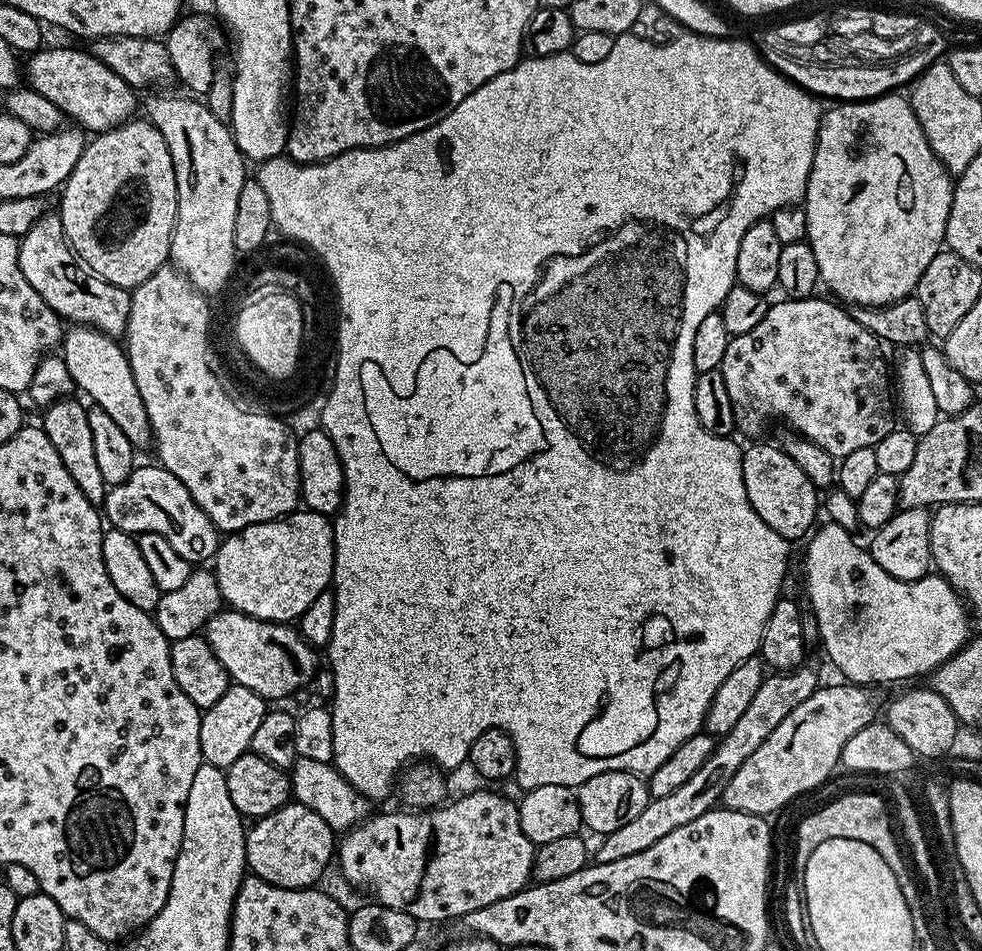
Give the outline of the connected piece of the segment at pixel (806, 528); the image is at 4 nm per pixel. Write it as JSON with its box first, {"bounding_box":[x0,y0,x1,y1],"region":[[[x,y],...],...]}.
{"bounding_box":[742,443,818,542],"region":[[[775,443],[756,444],[753,448],[743,449],[742,478],[746,482],[750,506],[758,518],[770,526],[770,530],[782,534],[782,538],[789,542],[795,542],[799,536],[807,537],[813,531],[817,523],[816,512],[818,516],[818,490]]]}

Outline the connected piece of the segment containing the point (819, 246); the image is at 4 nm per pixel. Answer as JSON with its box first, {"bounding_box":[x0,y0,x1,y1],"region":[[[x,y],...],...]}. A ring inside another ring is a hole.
{"bounding_box":[802,94,954,308],"region":[[[900,94],[877,96],[874,100],[837,103],[832,106],[836,108],[830,109],[829,112],[827,109],[823,113],[820,132],[816,136],[814,162],[810,170],[806,194],[802,201],[802,207],[806,214],[806,226],[808,227],[806,242],[814,250],[814,258],[818,261],[820,284],[823,287],[828,287],[833,292],[831,295],[837,301],[848,306],[885,308],[888,304],[893,304],[902,298],[913,295],[926,266],[930,266],[930,262],[934,262],[934,258],[942,251],[944,244],[946,218],[950,214],[954,180],[950,173],[944,169],[944,164],[934,154],[934,150],[930,150],[930,142],[926,142],[926,134],[914,114],[911,103],[905,97],[903,100],[902,97],[896,95]]]}

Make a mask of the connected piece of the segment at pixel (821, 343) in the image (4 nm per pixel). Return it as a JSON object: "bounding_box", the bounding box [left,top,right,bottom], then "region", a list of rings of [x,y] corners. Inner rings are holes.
{"bounding_box":[719,298,894,458],"region":[[[784,298],[781,299],[781,304],[773,303],[769,307],[766,318],[762,318],[762,322],[758,322],[758,326],[754,326],[754,330],[749,330],[747,334],[738,334],[729,339],[726,354],[722,358],[719,369],[726,382],[726,391],[730,393],[730,406],[734,406],[736,426],[741,433],[744,431],[748,436],[756,436],[767,426],[768,420],[785,420],[792,427],[789,429],[793,433],[822,446],[822,450],[826,450],[830,455],[843,458],[854,450],[875,448],[878,442],[882,442],[882,438],[886,438],[886,434],[892,432],[894,427],[894,421],[892,421],[892,416],[894,420],[894,392],[890,387],[890,364],[889,361],[888,364],[884,361],[884,356],[880,353],[882,341],[874,334],[870,334],[870,330],[866,330],[866,326],[859,324],[847,307],[841,306],[831,299],[828,299],[829,301],[816,299],[790,300]]]}

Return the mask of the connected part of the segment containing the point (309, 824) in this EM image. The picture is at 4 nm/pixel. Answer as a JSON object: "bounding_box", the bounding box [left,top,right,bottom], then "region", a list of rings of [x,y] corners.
{"bounding_box":[244,802,338,888],"region":[[[289,802],[274,810],[269,816],[261,816],[255,821],[256,824],[247,829],[244,845],[246,846],[247,867],[251,875],[262,878],[279,888],[310,888],[319,885],[320,875],[328,868],[328,863],[333,863],[334,849],[338,840],[330,826],[306,805],[297,802]]]}

